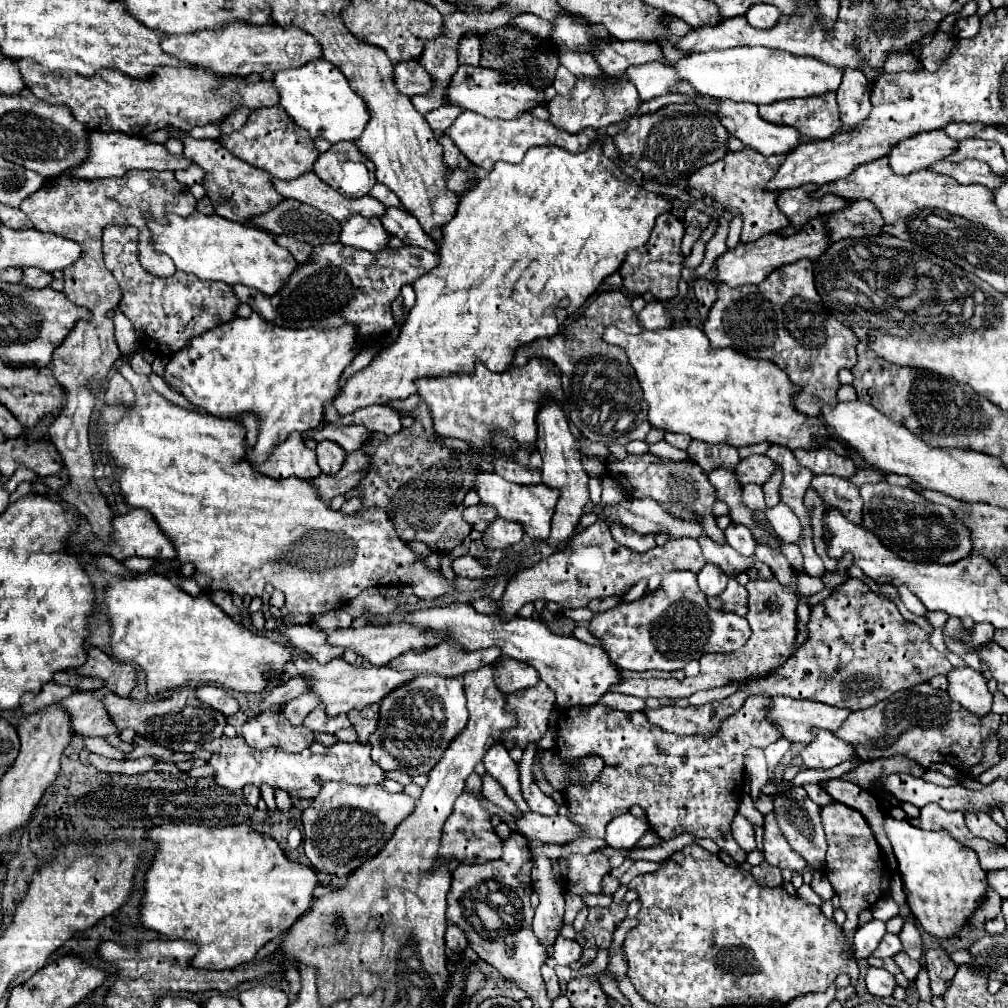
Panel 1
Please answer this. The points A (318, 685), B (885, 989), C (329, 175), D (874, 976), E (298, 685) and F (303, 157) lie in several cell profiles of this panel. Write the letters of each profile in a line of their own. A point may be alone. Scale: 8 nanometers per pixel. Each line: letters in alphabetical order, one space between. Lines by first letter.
A
B D
C
E
F

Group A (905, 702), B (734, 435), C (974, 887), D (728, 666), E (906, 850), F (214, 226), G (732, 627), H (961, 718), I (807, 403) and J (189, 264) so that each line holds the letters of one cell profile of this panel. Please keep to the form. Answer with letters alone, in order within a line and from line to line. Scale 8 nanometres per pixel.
A H
B
C E
D
F J
G
I

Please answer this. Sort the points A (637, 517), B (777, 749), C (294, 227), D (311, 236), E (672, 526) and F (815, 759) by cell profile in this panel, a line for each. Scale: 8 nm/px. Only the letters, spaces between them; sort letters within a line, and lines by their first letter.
A E
B
C D
F

